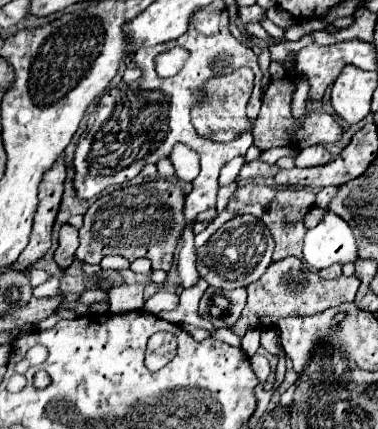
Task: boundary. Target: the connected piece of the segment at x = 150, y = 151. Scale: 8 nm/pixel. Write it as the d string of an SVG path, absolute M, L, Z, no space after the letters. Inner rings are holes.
M189 30L179 40L163 42L161 46L149 46L145 50L137 50L135 62L143 70L143 76L137 82L133 82L133 84L123 84L123 82L117 84L115 88L111 88L97 102L95 112L91 114L89 126L85 128L85 132L79 138L79 144L77 144L77 150L75 150L75 158L73 158L75 194L79 198L83 198L83 200L91 200L91 198L101 194L109 186L123 186L129 180L133 180L147 162L157 164L159 160L167 158L171 154L171 150L179 142L187 144L191 150L195 150L199 154L201 172L192 182L192 190L186 195L184 216L187 224L185 224L185 228L181 232L181 238L179 238L177 272L181 276L181 286L183 288L193 286L197 282L197 278L199 278L199 274L195 270L195 252L193 252L195 216L214 206L219 190L219 170L229 160L233 160L237 156L243 156L247 152L247 148L253 144L251 134L243 134L241 138L237 138L237 140L233 140L229 144L213 144L213 142L209 142L205 138L199 138L195 134L193 124L191 124L193 102L203 98L205 82L211 76L215 76L215 72L209 68L209 62L211 62L213 56L217 56L221 52L223 54L225 52L231 54L231 64L223 70L223 74L235 72L235 70L239 70L243 66L247 66L247 68L251 68L255 72L255 88L253 88L246 111L250 122L255 122L257 114L259 114L259 108L261 108L261 98L263 98L263 86L261 86L263 70L259 68L257 56L253 54L253 50L245 48L231 34L201 34L197 30ZM171 46L185 46L191 52L191 56L189 56L189 60L185 62L185 66L181 68L179 74L175 74L173 78L159 78L157 72L155 72L153 58L159 52L163 52L163 50L167 50Z

